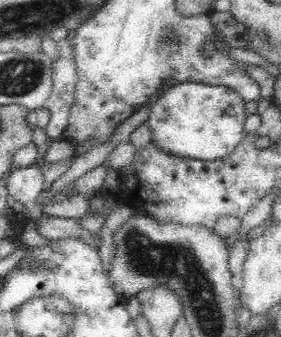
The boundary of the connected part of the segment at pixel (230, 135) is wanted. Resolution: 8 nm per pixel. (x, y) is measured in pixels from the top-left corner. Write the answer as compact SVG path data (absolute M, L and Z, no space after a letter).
M174 82L151 106L152 140L166 153L184 159L217 160L231 154L245 135L245 100L232 88L205 82Z

